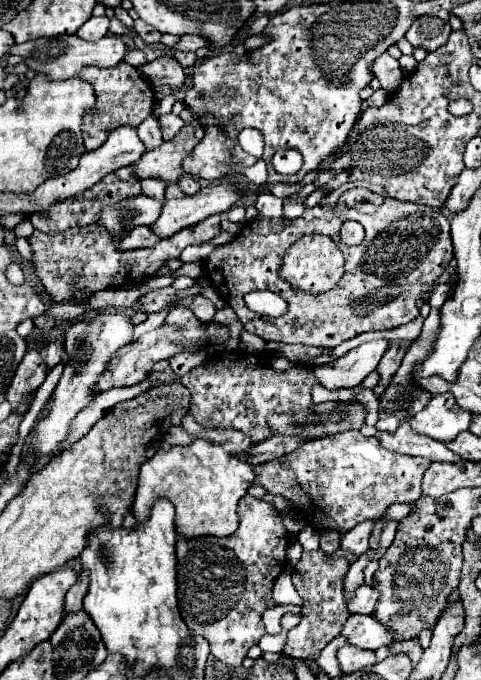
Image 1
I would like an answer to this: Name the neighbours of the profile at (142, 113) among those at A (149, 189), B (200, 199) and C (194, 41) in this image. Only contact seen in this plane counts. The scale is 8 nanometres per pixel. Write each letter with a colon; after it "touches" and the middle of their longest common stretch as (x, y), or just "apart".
A: apart
B: apart
C: apart

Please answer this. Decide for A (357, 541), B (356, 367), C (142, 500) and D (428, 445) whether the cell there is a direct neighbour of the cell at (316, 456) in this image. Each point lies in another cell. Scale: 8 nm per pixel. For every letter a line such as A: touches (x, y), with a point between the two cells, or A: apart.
A: touches (358, 523)
B: apart
C: touches (254, 475)
D: touches (399, 452)

